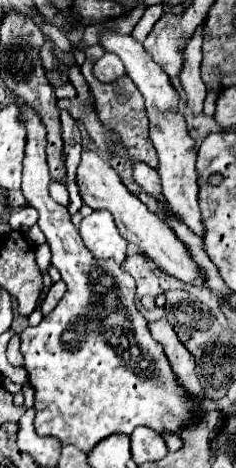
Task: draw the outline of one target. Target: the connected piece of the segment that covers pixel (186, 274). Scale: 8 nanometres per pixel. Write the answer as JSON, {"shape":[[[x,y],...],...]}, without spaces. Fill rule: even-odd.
{"shape":[[[83,152],[81,154],[81,164],[77,168],[77,184],[81,190],[81,198],[87,206],[91,206],[93,210],[109,210],[115,218],[115,224],[121,232],[121,236],[131,242],[137,252],[147,254],[161,270],[165,270],[167,274],[183,280],[183,282],[195,282],[201,272],[195,266],[195,262],[191,260],[185,244],[173,234],[173,230],[153,212],[147,210],[147,206],[135,196],[131,194],[119,180],[115,168],[99,154],[99,152]]]}

